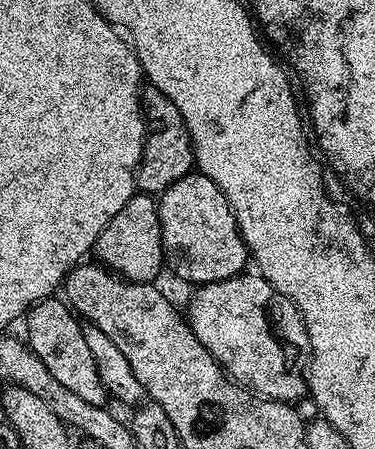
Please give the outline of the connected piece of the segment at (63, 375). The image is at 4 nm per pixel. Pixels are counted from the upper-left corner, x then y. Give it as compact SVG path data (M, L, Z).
M52 295L27 310L27 346L37 355L37 359L41 359L41 363L45 363L49 375L53 375L57 383L73 391L73 395L85 399L85 403L106 406L109 401L107 389L101 383L101 375L97 375L97 363L93 363L93 355L85 343L80 318L66 300L59 298L58 301L57 298L58 296Z

